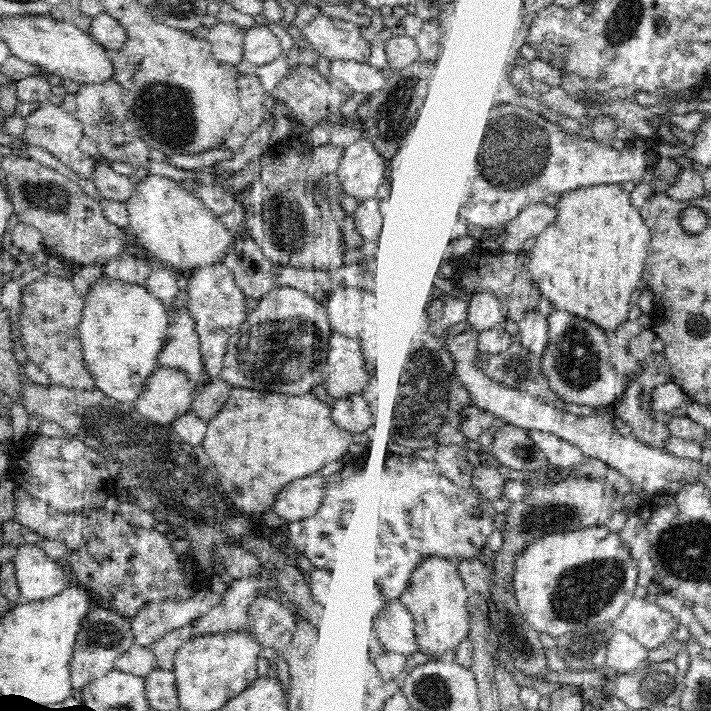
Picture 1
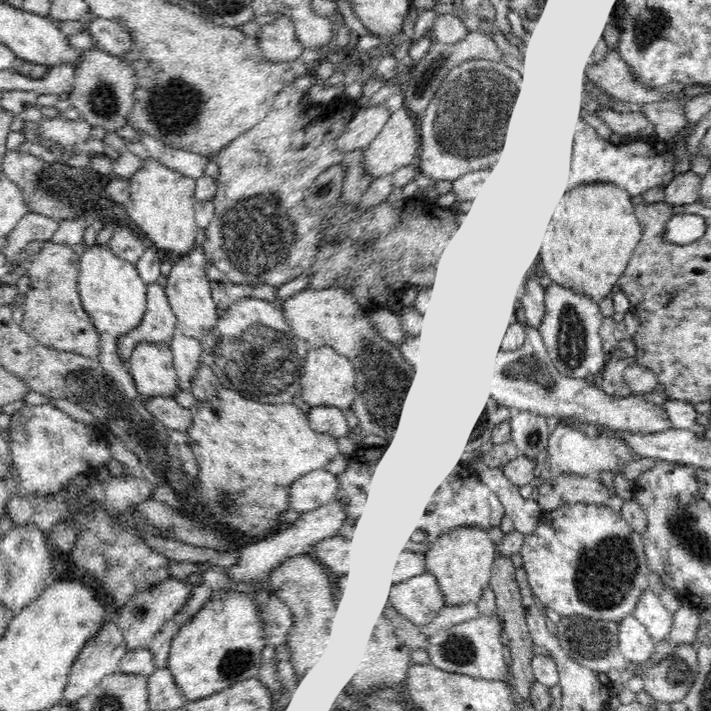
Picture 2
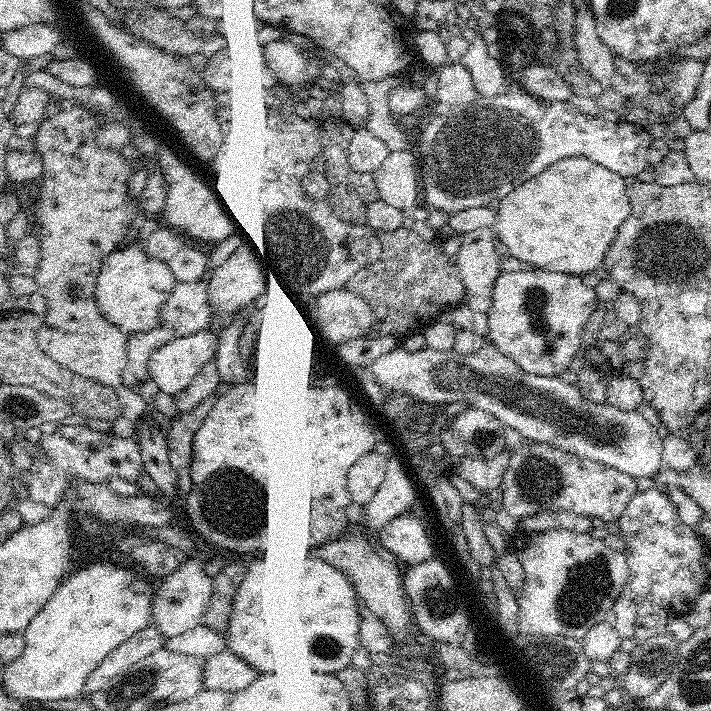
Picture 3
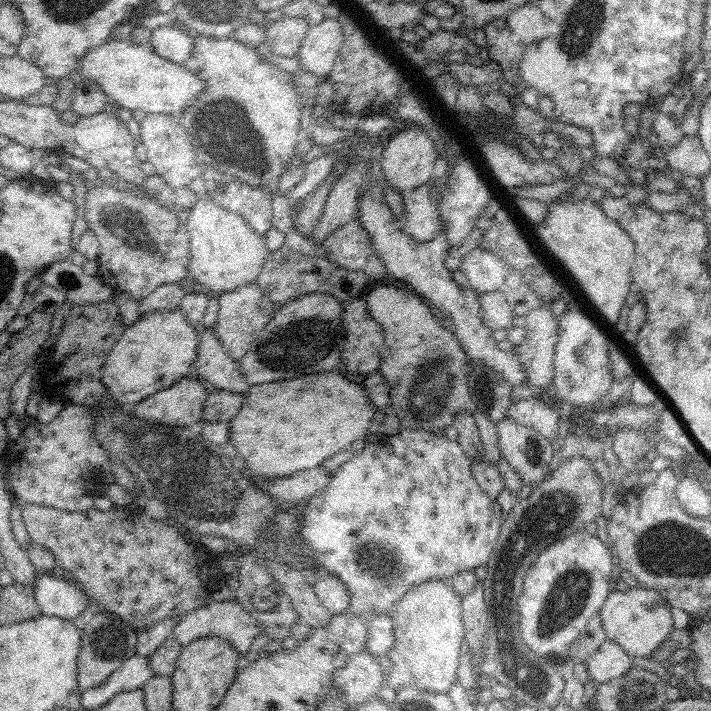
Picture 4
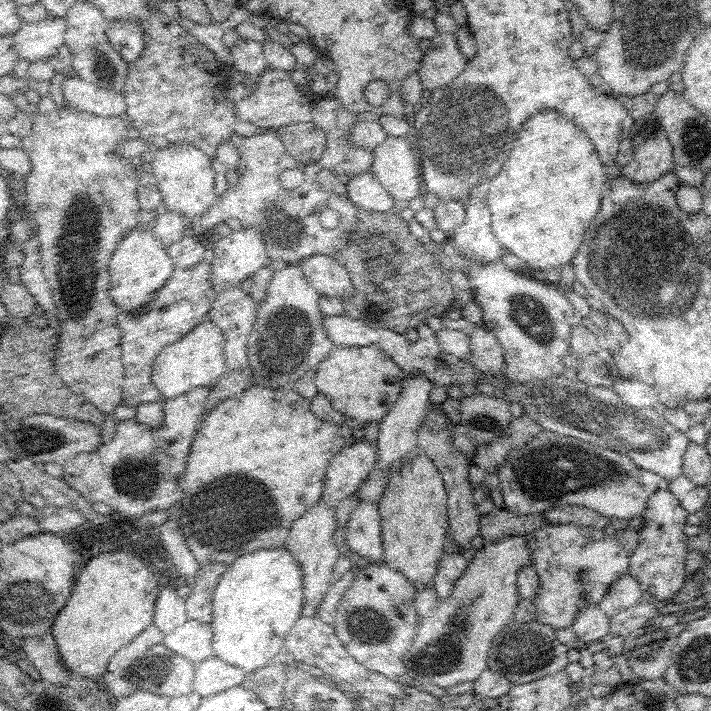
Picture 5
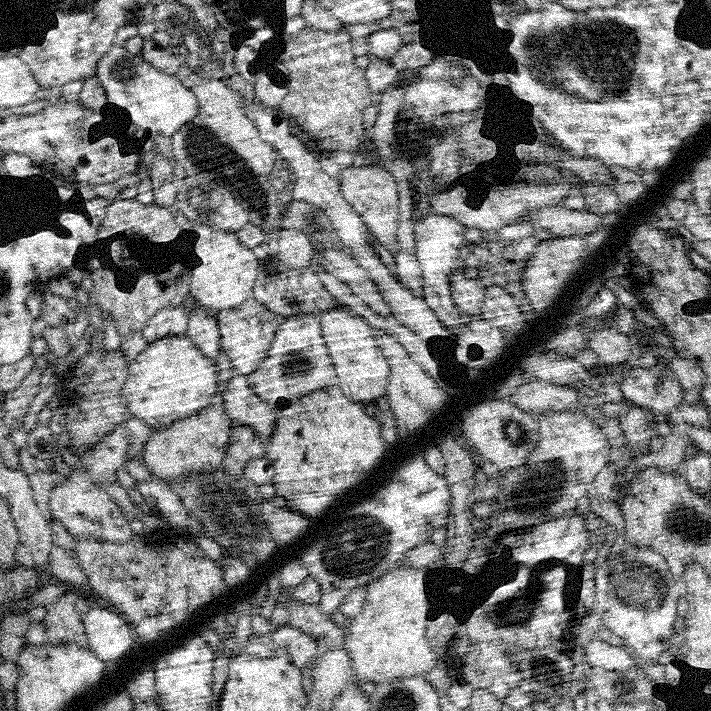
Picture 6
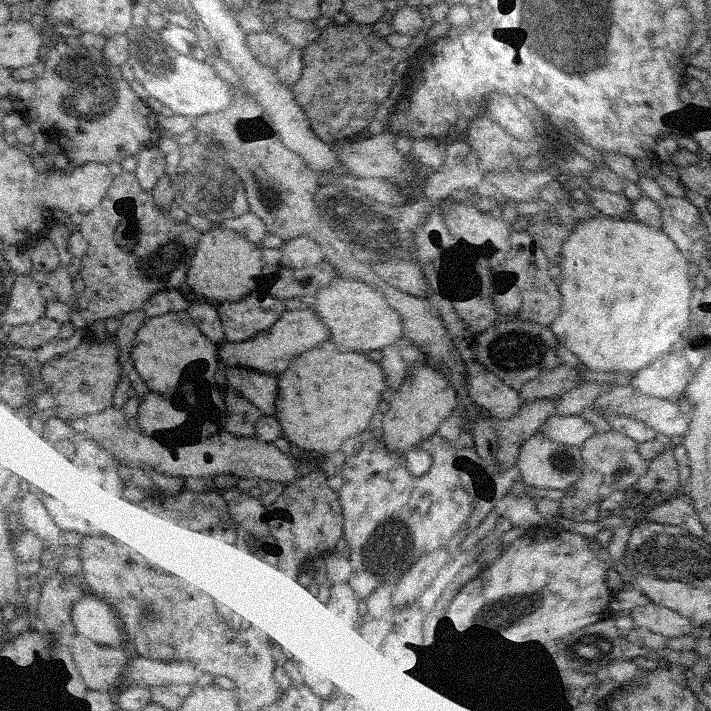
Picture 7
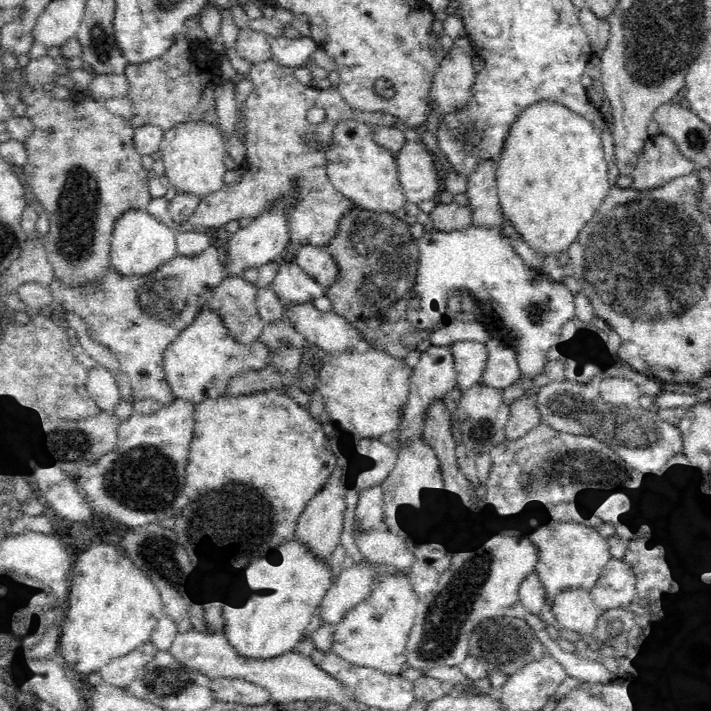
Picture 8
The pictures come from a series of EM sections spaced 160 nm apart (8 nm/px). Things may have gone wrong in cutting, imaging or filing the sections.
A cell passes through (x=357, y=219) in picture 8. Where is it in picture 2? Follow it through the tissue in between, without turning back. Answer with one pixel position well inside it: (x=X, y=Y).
(x=414, y=239)

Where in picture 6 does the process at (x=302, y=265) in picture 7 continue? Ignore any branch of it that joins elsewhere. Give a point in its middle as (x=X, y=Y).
(x=295, y=250)

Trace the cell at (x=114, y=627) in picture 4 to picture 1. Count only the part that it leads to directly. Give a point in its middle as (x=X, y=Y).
(x=104, y=636)

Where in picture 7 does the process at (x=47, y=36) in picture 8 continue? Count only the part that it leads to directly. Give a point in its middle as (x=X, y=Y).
(x=16, y=45)

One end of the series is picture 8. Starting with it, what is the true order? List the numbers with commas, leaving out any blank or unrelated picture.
8, 5, 3, 2, 1, 4, 6, 7

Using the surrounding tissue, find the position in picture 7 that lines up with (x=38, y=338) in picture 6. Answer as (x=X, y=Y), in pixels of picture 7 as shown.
(x=40, y=296)

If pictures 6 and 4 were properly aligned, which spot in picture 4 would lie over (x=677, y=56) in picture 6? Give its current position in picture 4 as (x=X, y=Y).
(x=637, y=26)

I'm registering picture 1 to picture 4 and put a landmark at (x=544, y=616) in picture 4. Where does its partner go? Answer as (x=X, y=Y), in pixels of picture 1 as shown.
(x=556, y=609)

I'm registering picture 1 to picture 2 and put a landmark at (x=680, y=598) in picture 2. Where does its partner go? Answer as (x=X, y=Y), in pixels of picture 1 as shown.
(x=666, y=604)

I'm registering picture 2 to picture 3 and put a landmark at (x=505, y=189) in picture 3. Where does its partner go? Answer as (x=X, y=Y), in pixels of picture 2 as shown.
(x=493, y=156)

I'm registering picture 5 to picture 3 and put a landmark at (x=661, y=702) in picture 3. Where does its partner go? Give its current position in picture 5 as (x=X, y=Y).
(x=657, y=694)

